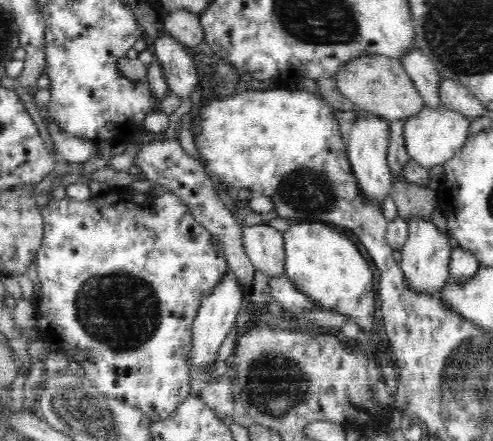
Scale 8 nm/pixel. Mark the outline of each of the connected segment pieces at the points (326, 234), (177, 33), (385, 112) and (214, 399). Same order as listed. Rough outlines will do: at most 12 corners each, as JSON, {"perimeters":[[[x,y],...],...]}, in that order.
{"perimeters":[[[292,221],[284,275],[370,332],[370,264],[335,227]],[[184,9],[164,15],[168,35],[189,49],[203,41],[199,16]],[[362,55],[335,74],[357,109],[388,121],[425,107],[399,58]],[[215,377],[200,398],[219,417],[234,416],[232,380]]]}

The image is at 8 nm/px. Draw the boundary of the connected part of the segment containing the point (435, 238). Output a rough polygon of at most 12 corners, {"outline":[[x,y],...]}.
{"outline":[[408,219],[401,270],[413,292],[450,280],[452,246],[433,222]]}

